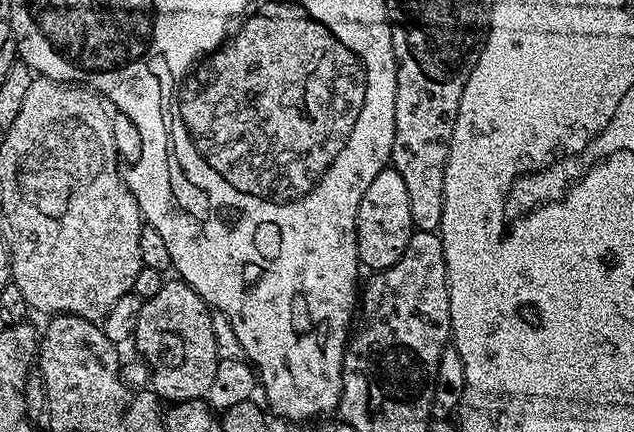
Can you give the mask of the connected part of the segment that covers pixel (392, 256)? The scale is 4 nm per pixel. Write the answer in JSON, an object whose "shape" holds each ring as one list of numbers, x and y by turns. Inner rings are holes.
{"shape":[[387,165,383,171,376,173,372,185,364,189,354,228,358,238,358,261,363,268,370,267,371,272,383,271,396,265,396,261,404,257,410,238,415,233,414,222,408,206,408,189,400,173,396,173,392,165]]}

